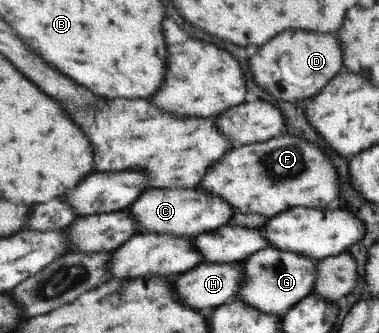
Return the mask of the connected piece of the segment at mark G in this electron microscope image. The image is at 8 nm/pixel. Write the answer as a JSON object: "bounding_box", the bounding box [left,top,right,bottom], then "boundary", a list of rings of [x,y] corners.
{"bounding_box":[235,247,318,315],"boundary":[[[272,247],[247,258],[239,262],[242,265],[241,273],[245,272],[245,277],[241,279],[241,291],[235,295],[235,300],[243,301],[261,312],[285,315],[299,301],[305,300],[315,287],[318,270],[317,261],[313,258]]]}

